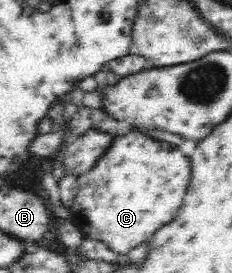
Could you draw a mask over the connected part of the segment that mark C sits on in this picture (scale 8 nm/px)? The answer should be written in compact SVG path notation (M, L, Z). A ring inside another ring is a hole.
M124 128L95 165L78 176L79 191L70 207L70 218L84 238L103 242L111 251L126 255L141 243L147 243L157 229L177 217L189 187L190 175L188 149L158 140L153 133L138 128Z

